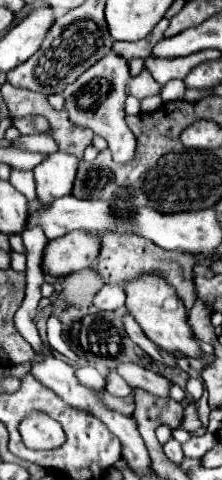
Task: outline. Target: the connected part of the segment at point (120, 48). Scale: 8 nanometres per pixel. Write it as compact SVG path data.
M162 18L144 40L136 40L136 42L114 42L112 44L112 50L116 54L128 58L128 60L130 58L148 58L150 52L152 52L152 48L154 48L154 44L164 38L166 28L168 28L168 20Z

